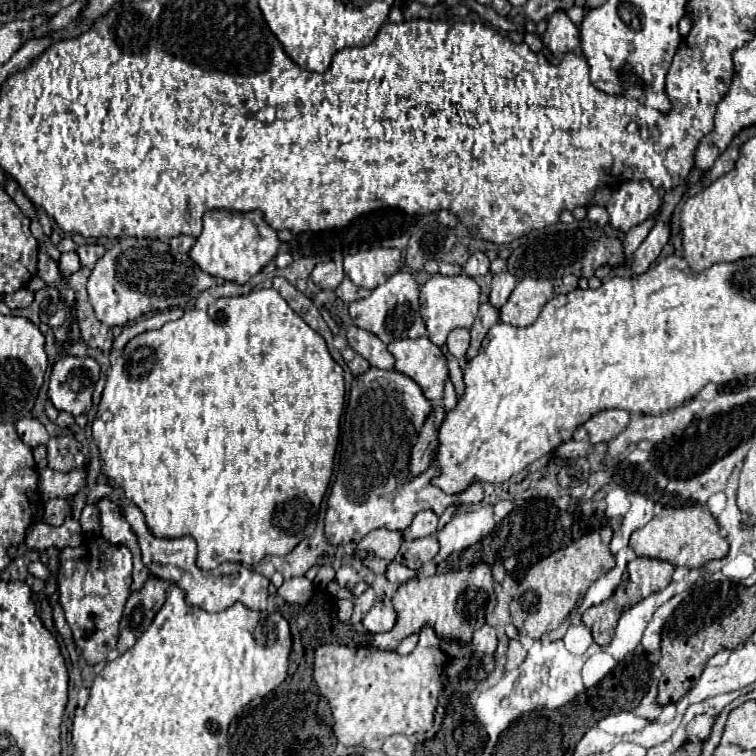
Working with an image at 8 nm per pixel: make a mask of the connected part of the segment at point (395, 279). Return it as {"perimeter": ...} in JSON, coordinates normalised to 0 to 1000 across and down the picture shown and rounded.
{"perimeter":[[[541,358],[517,364],[507,377],[493,382],[485,396],[467,398],[462,403],[462,417],[472,433],[496,440],[509,454],[517,454],[522,448],[552,448],[565,440],[562,425],[554,414],[554,374]]]}

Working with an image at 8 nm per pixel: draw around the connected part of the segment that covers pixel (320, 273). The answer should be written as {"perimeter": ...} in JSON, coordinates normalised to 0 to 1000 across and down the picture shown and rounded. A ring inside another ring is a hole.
{"perimeter":[[[427,345],[427,348],[419,348],[414,361],[411,361],[411,369],[419,380],[425,382],[443,382],[451,372],[454,372],[456,361],[454,361],[454,351],[443,348],[443,345]]]}

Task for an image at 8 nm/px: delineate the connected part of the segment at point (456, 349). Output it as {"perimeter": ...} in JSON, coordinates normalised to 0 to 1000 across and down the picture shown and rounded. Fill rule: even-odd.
{"perimeter":[[[599,435],[591,446],[591,462],[599,472],[612,478],[620,462],[620,435]]]}

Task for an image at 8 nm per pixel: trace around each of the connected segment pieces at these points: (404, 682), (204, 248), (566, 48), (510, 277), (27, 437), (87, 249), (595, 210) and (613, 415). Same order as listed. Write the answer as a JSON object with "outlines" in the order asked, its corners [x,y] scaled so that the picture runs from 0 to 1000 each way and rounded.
{"outlines":[[[[639,827],[628,835],[620,853],[607,853],[575,840],[573,832],[562,829],[554,837],[554,851],[541,866],[525,866],[522,861],[507,861],[496,856],[462,858],[446,851],[425,853],[417,861],[414,898],[422,917],[435,927],[443,959],[440,970],[448,983],[459,988],[501,991],[515,972],[546,972],[573,962],[573,943],[578,922],[594,901],[612,893],[615,882],[639,877],[647,888],[652,885],[652,866],[657,856],[655,832]]],[[[274,279],[269,284],[269,306],[261,313],[250,340],[276,364],[292,366],[324,377],[335,364],[340,364],[356,345],[364,343],[372,319],[366,306],[351,292],[345,279]]],[[[739,15],[726,25],[724,41],[716,54],[734,75],[742,75],[766,60],[766,38],[755,30],[747,15]]],[[[663,358],[660,364],[655,361],[652,374],[649,374],[649,388],[647,388],[649,403],[663,406],[671,398],[671,393],[676,390],[676,385],[681,382],[681,377],[684,377],[684,366],[679,361],[673,361],[673,358]]],[[[44,552],[25,554],[25,557],[22,557],[22,573],[25,573],[28,583],[30,583],[33,589],[38,589],[41,594],[49,591],[49,589],[60,589],[60,583],[62,583],[62,570],[60,570],[60,565],[57,565],[49,554],[44,554]]],[[[110,324],[102,329],[102,337],[107,343],[107,351],[120,358],[126,348],[139,337],[139,327],[136,324]]],[[[784,271],[784,274],[776,276],[776,290],[784,292],[784,295],[790,295],[790,298],[803,298],[806,295],[800,274],[792,274],[792,271]]],[[[800,541],[790,549],[784,549],[771,565],[779,573],[782,586],[803,586],[813,575],[819,575],[832,560],[832,546],[821,541]]]]}

